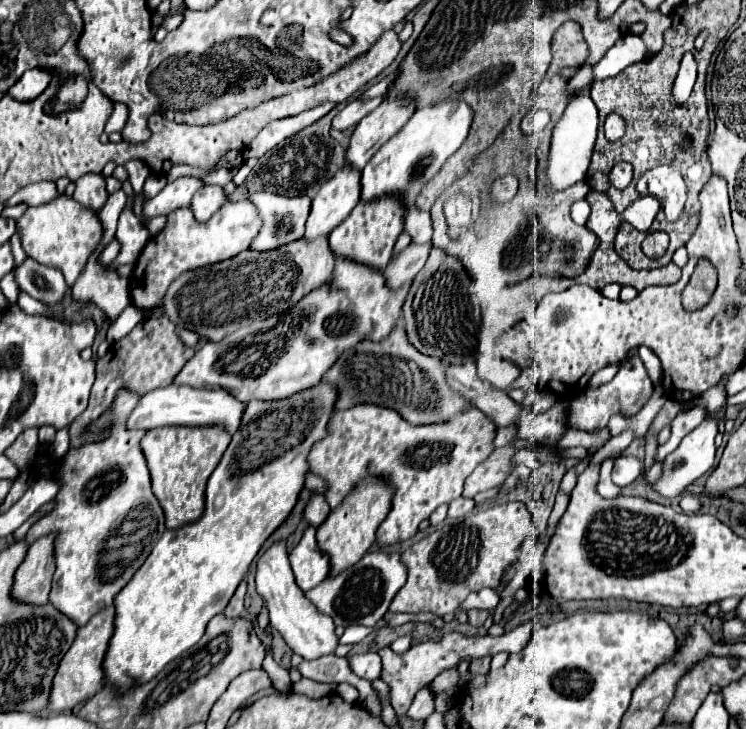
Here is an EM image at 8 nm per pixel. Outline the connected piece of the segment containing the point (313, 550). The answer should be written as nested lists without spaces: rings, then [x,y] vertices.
[[[308,527],[300,543],[290,553],[290,565],[296,577],[296,583],[302,591],[308,591],[322,583],[330,571],[330,559],[316,545],[316,527]]]

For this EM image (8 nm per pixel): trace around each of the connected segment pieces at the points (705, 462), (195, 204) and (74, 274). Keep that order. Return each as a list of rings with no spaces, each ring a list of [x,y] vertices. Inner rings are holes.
[[[724,403],[722,409],[720,409],[714,417],[708,417],[706,421],[702,421],[690,435],[686,435],[686,437],[682,439],[682,443],[678,445],[678,449],[672,451],[672,453],[664,459],[664,475],[662,475],[660,481],[654,483],[654,489],[656,489],[660,495],[670,497],[670,499],[672,499],[672,497],[678,497],[688,483],[692,483],[694,479],[698,479],[700,475],[704,475],[704,473],[712,467],[712,463],[714,463],[714,453],[716,453],[714,437],[716,437],[716,433],[718,433],[718,423],[724,421],[726,407],[728,407],[728,405]]]
[[[206,185],[194,195],[190,207],[192,207],[192,211],[194,211],[198,221],[208,221],[216,213],[216,209],[220,205],[224,205],[226,201],[228,201],[228,197],[224,193],[224,187],[220,187],[220,185]]]
[[[58,197],[48,205],[30,207],[18,221],[18,231],[22,235],[22,247],[26,255],[38,263],[50,265],[64,273],[66,283],[72,287],[80,273],[84,271],[90,255],[102,241],[102,226],[97,212],[76,203],[72,197]]]

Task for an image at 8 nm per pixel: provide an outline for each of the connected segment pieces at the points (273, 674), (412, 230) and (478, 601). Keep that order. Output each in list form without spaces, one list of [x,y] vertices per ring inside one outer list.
[[[271,652],[265,656],[262,667],[270,675],[272,687],[279,691],[287,691],[291,688],[289,670],[281,668],[273,659]]]
[[[414,207],[412,213],[408,213],[406,223],[404,223],[404,231],[412,237],[412,243],[424,245],[432,241],[432,219],[428,211],[420,211]]]
[[[484,587],[482,591],[474,593],[474,597],[470,593],[468,599],[460,605],[460,609],[464,609],[464,611],[470,611],[470,609],[494,609],[498,601],[500,601],[498,593],[492,587]]]

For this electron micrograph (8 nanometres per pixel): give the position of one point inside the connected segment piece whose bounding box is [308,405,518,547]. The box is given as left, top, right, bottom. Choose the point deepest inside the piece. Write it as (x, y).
(426, 466)

